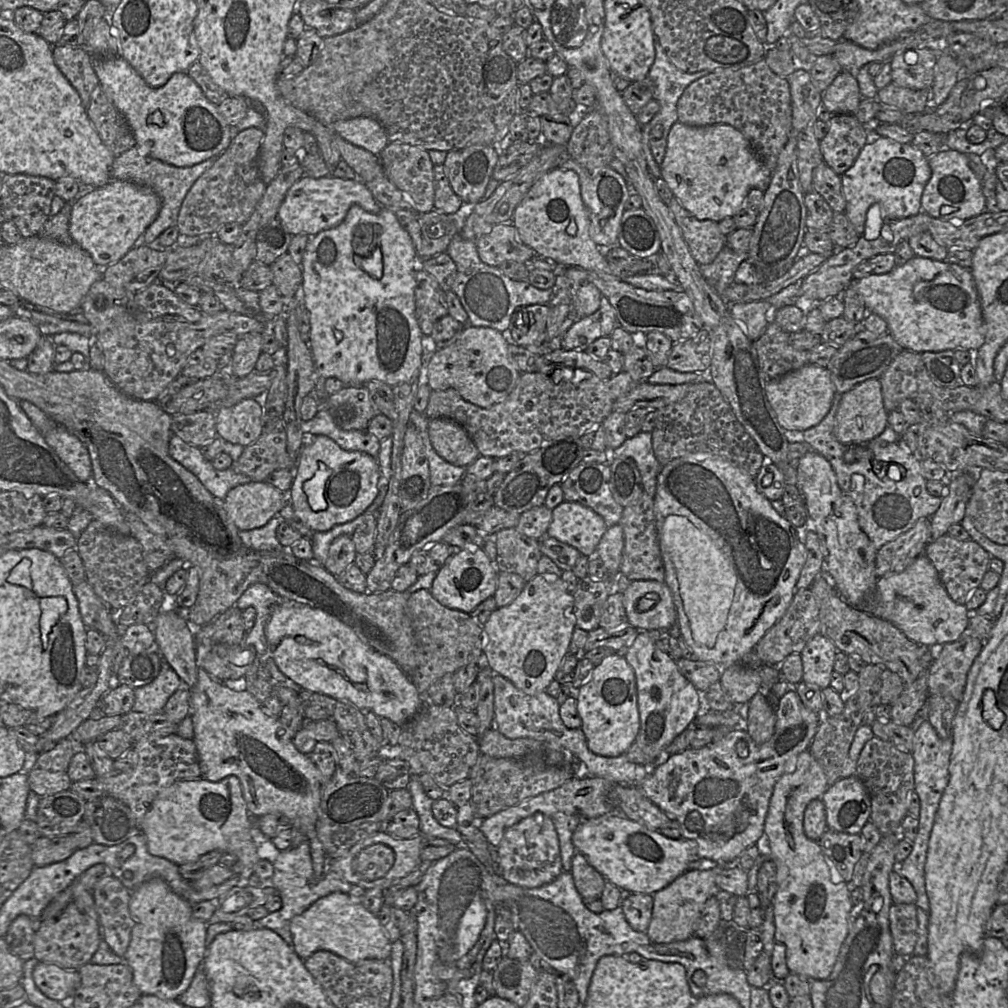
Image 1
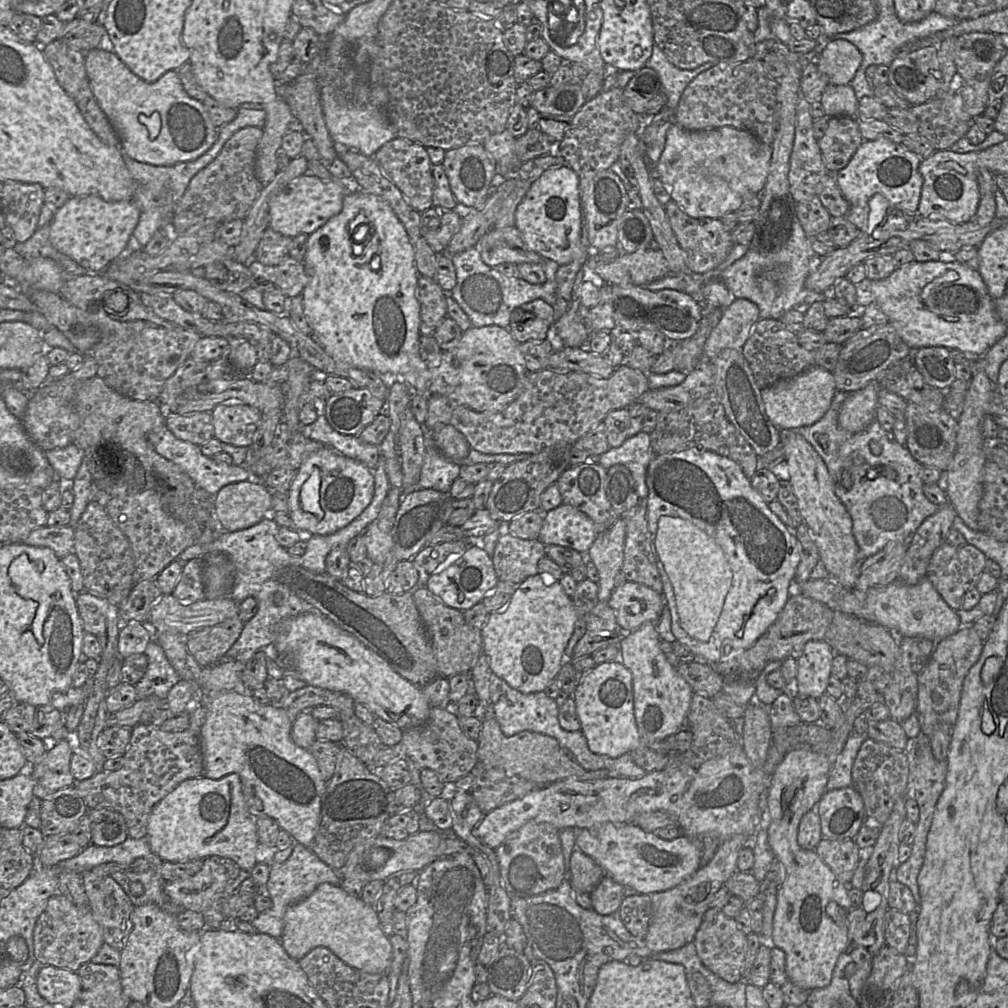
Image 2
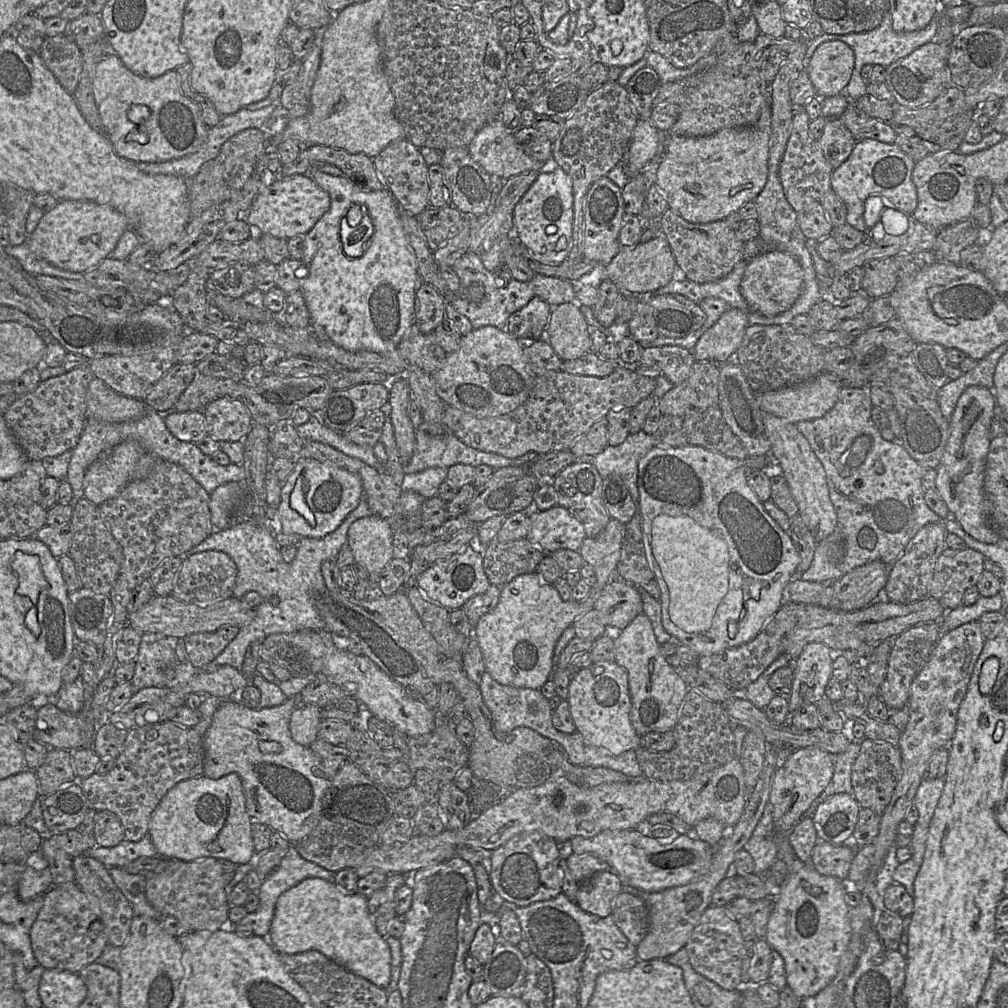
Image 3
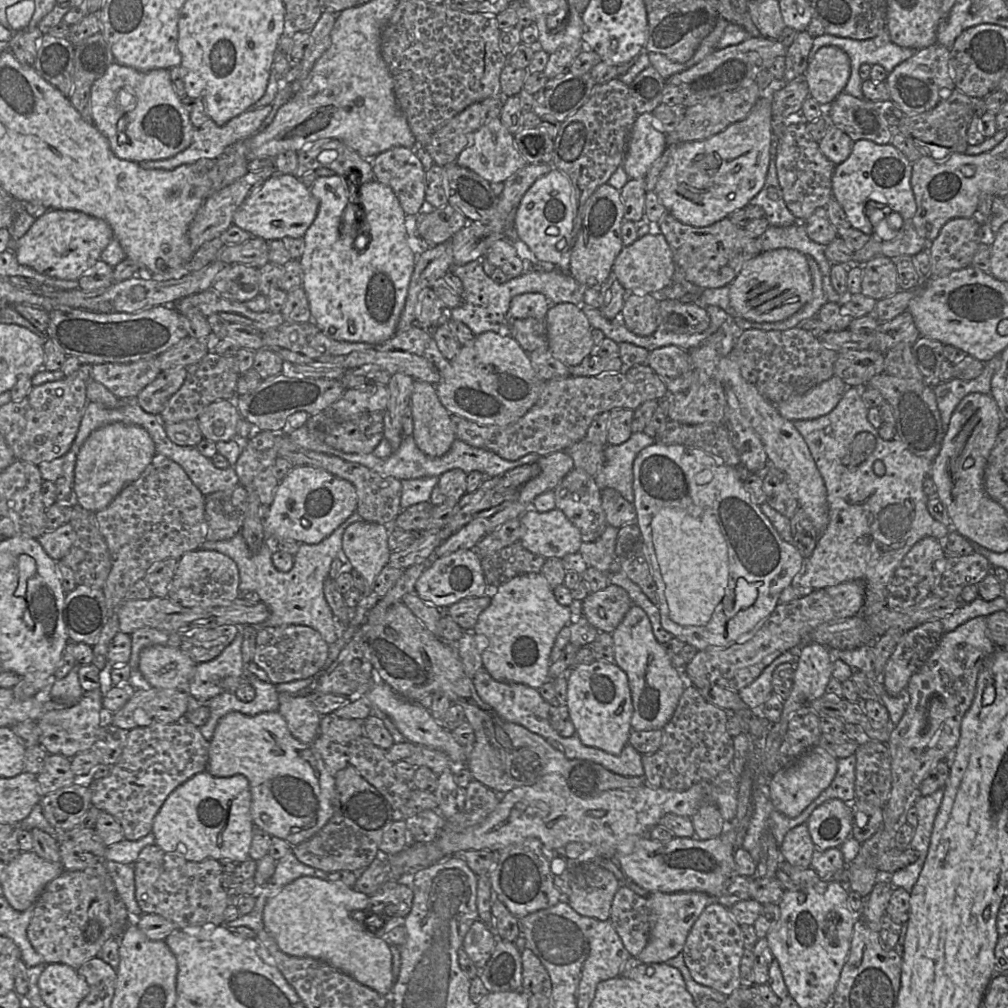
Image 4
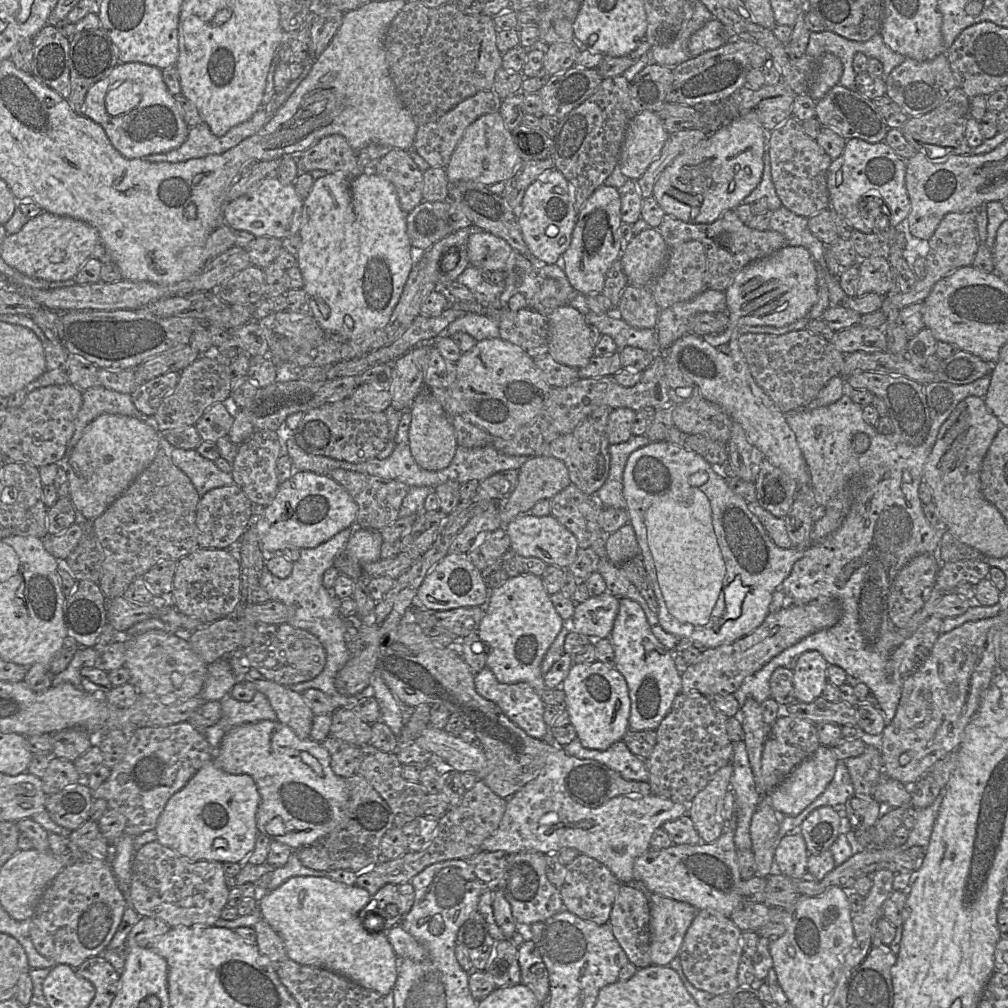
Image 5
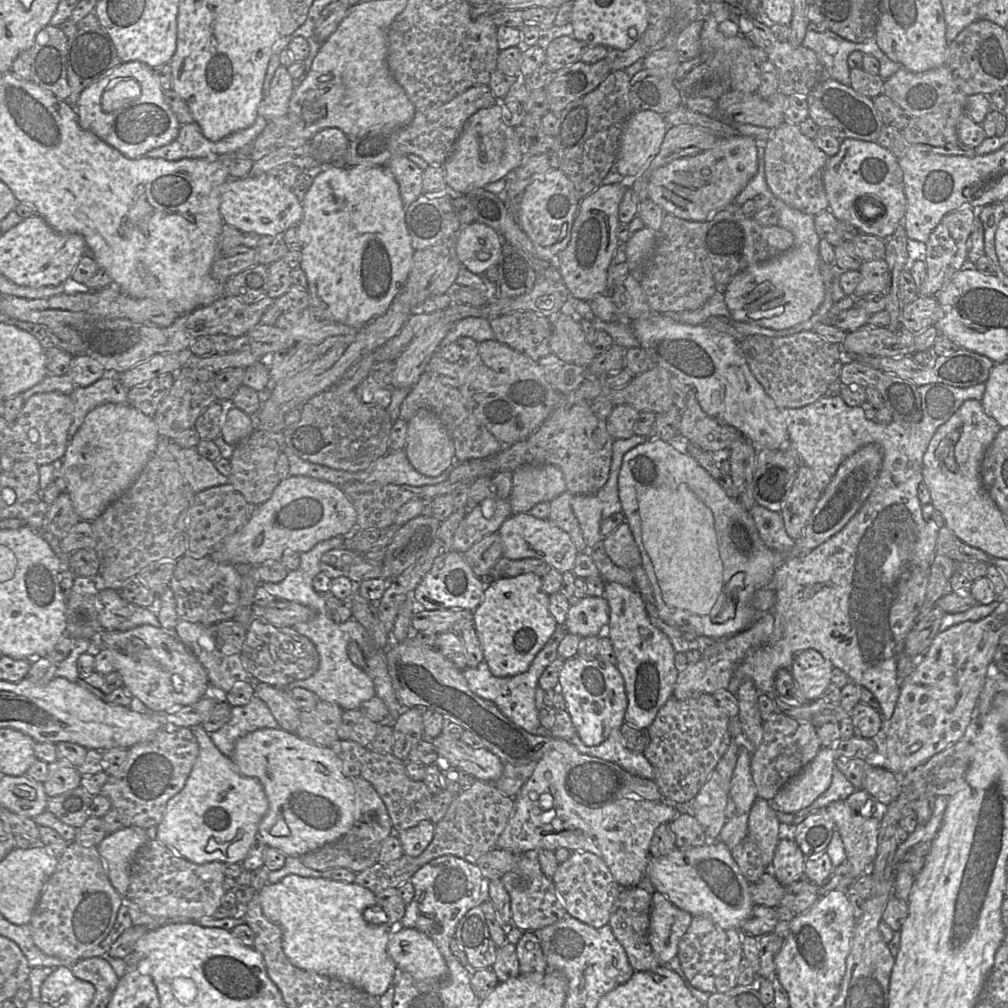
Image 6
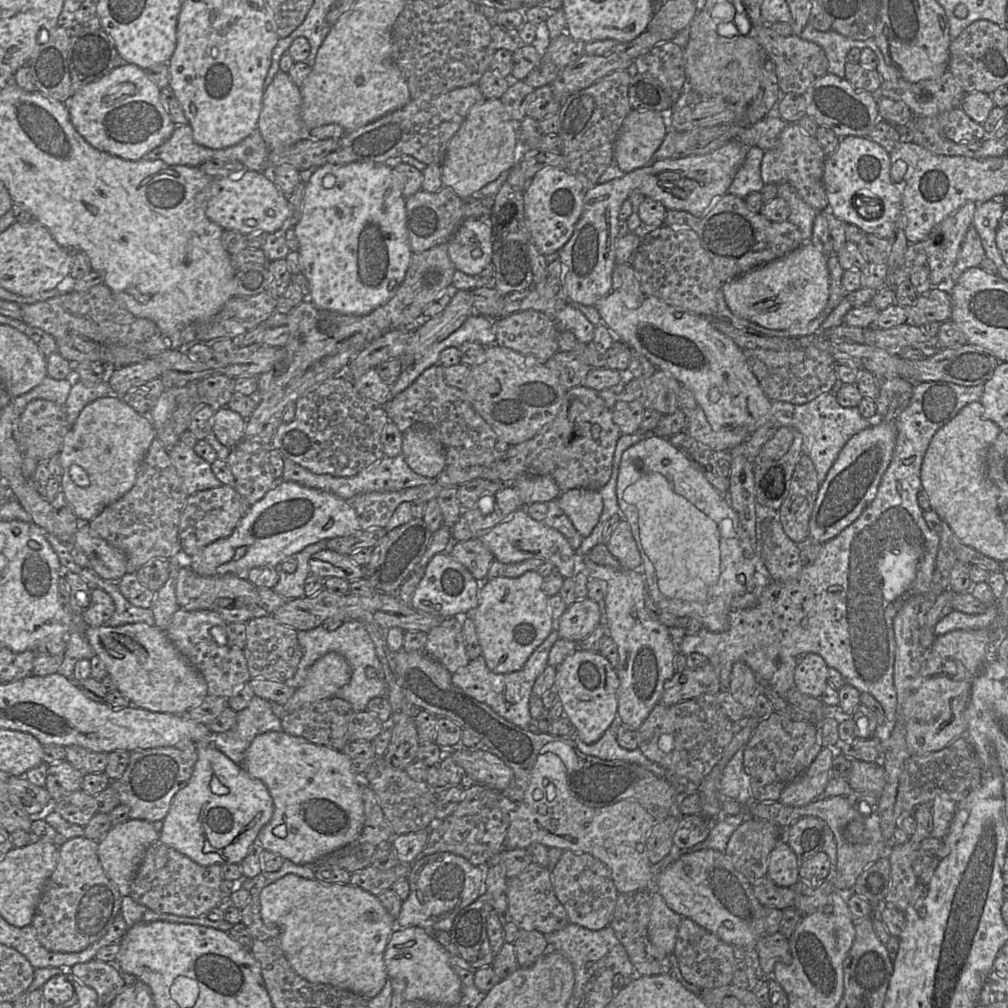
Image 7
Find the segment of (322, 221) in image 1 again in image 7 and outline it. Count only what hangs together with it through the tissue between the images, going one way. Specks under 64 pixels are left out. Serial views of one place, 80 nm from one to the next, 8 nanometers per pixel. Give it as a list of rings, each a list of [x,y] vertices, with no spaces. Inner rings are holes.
[[[247,170],[237,180],[229,177],[212,179],[206,200],[206,216],[223,230],[234,230],[243,235],[273,234],[280,230],[291,216],[291,207],[274,182],[263,173]]]

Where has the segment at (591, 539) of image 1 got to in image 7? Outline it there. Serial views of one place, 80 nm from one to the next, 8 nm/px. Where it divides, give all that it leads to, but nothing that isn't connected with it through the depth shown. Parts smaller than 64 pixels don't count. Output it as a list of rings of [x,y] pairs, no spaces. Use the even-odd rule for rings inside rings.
[[[525,508],[516,510],[508,519],[490,529],[479,539],[491,551],[494,560],[508,564],[529,559],[545,559],[554,564],[564,578],[575,575],[576,554],[568,540],[543,521],[534,520]]]

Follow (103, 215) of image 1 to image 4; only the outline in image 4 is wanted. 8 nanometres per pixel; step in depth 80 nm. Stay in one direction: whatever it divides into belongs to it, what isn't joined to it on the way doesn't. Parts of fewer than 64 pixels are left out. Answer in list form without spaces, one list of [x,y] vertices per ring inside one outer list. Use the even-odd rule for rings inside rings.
[[[50,209],[37,218],[26,234],[16,241],[13,252],[20,265],[41,275],[60,280],[78,280],[99,260],[112,239],[112,229],[102,219],[74,210]]]

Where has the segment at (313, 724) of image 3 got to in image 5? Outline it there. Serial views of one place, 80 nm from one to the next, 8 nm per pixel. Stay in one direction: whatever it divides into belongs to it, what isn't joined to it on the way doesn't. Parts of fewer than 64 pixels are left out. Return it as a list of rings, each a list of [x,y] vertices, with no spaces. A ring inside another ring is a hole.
[[[266,679],[251,682],[256,691],[268,698],[280,723],[291,728],[300,739],[310,738],[314,713],[300,693]]]

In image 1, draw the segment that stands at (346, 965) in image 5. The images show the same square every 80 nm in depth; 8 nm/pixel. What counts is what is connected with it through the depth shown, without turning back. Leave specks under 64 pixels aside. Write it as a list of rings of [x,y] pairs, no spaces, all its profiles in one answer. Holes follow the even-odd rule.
[[[332,892],[294,916],[290,921],[290,932],[293,950],[302,960],[319,950],[332,952],[352,963],[366,959],[387,961],[391,954],[392,943],[377,916],[343,892]]]

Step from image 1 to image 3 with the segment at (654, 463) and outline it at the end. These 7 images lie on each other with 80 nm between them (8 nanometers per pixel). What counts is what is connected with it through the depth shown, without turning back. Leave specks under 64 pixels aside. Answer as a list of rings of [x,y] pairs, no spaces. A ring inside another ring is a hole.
[[[641,430],[630,434],[618,446],[608,445],[592,462],[602,478],[611,474],[620,476],[638,507],[638,463],[653,447],[651,435]]]

